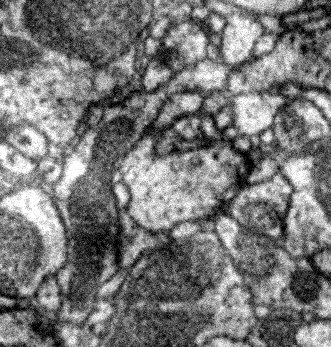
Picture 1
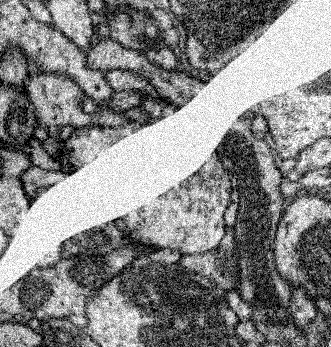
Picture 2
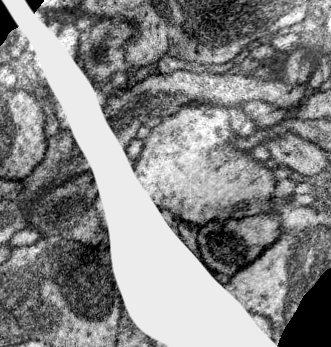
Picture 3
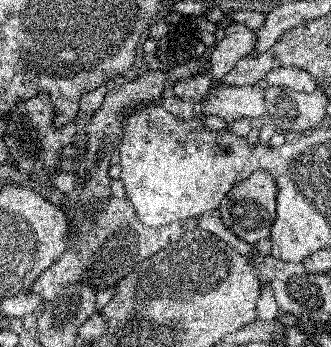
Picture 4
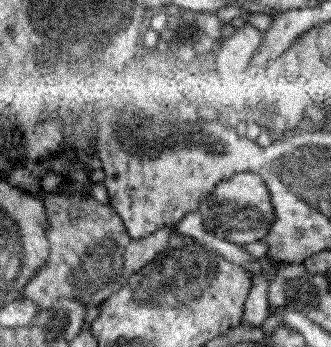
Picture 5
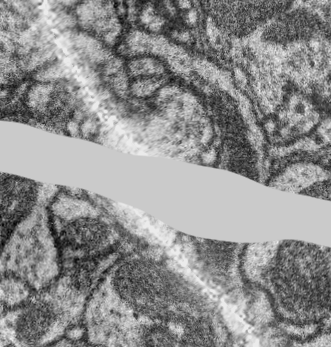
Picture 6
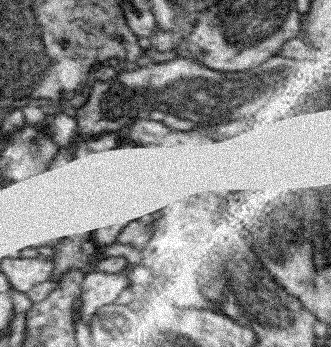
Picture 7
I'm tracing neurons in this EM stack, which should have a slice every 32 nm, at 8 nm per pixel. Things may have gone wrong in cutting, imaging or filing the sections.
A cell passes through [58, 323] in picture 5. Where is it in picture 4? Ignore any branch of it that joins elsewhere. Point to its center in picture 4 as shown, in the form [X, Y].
[57, 327]

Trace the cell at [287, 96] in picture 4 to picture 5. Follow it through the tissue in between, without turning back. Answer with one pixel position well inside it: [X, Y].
[269, 106]

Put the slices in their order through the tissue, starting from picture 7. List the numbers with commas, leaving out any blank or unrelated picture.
7, 1, 2, 6, 3, 4, 5

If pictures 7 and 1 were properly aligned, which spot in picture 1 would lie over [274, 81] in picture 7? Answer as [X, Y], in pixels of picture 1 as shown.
[86, 283]

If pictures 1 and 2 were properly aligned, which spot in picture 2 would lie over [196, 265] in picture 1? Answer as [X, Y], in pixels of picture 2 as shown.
[152, 286]

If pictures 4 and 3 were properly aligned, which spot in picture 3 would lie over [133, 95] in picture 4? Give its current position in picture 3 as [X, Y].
[208, 83]

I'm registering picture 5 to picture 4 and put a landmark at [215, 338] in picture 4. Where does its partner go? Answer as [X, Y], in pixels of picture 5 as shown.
[199, 345]

